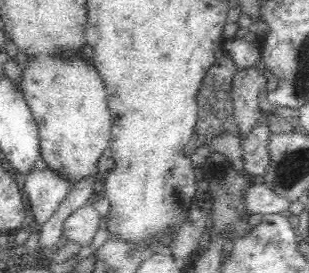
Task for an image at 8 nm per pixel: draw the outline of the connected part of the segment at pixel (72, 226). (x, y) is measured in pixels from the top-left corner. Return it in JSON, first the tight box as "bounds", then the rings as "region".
{"bounds":[62,202,100,247],"region":[[[89,202],[77,207],[64,222],[62,235],[63,242],[77,242],[81,247],[91,244],[100,218],[96,208]]]}

